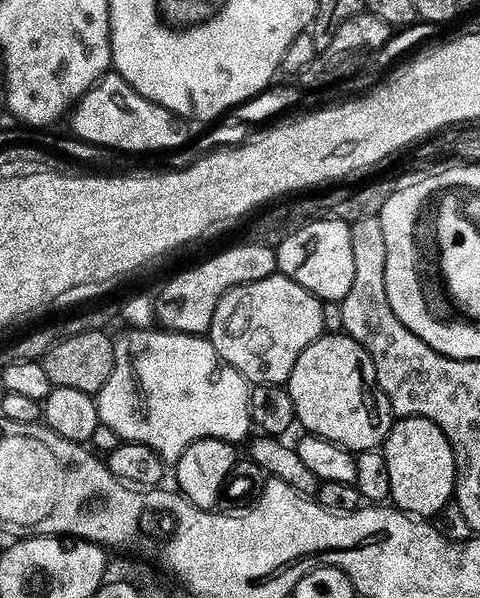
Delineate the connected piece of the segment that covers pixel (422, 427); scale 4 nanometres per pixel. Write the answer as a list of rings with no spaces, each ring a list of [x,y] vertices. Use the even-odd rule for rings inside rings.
[[[398,418],[386,438],[384,453],[388,460],[388,473],[392,476],[392,492],[390,497],[393,505],[402,513],[419,520],[434,520],[434,517],[455,501],[457,484],[457,466],[454,459],[452,444],[449,438],[432,420],[427,418]]]

